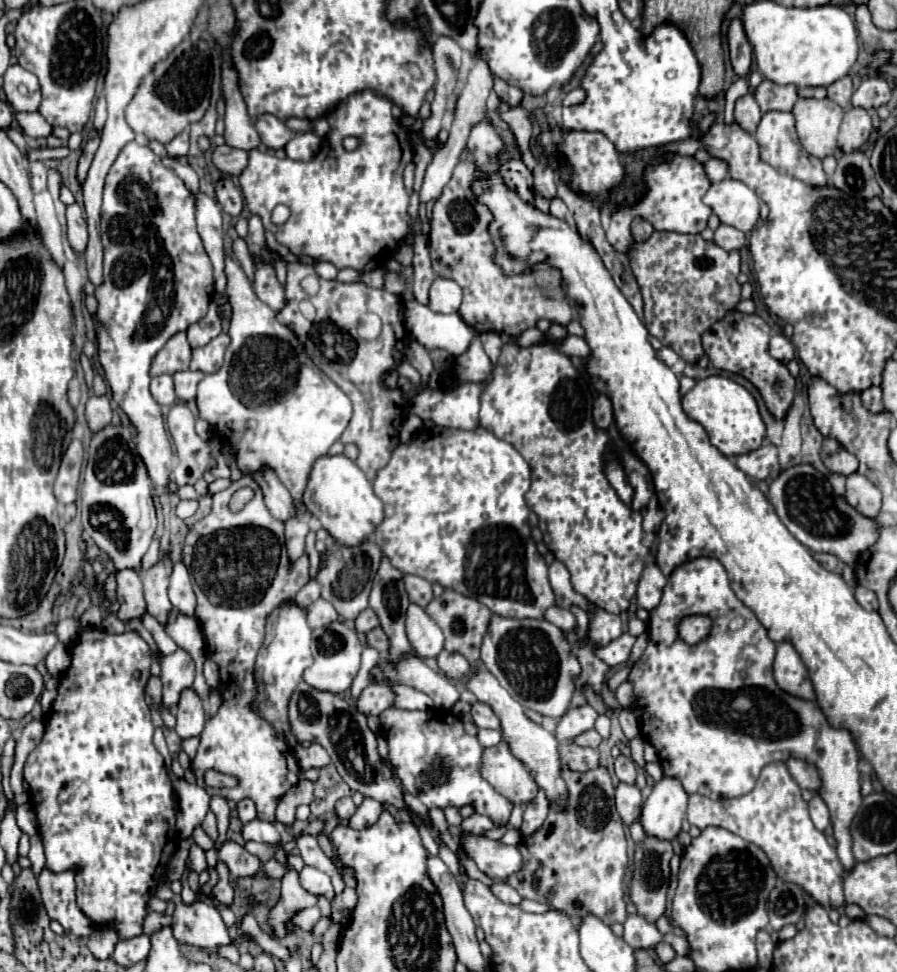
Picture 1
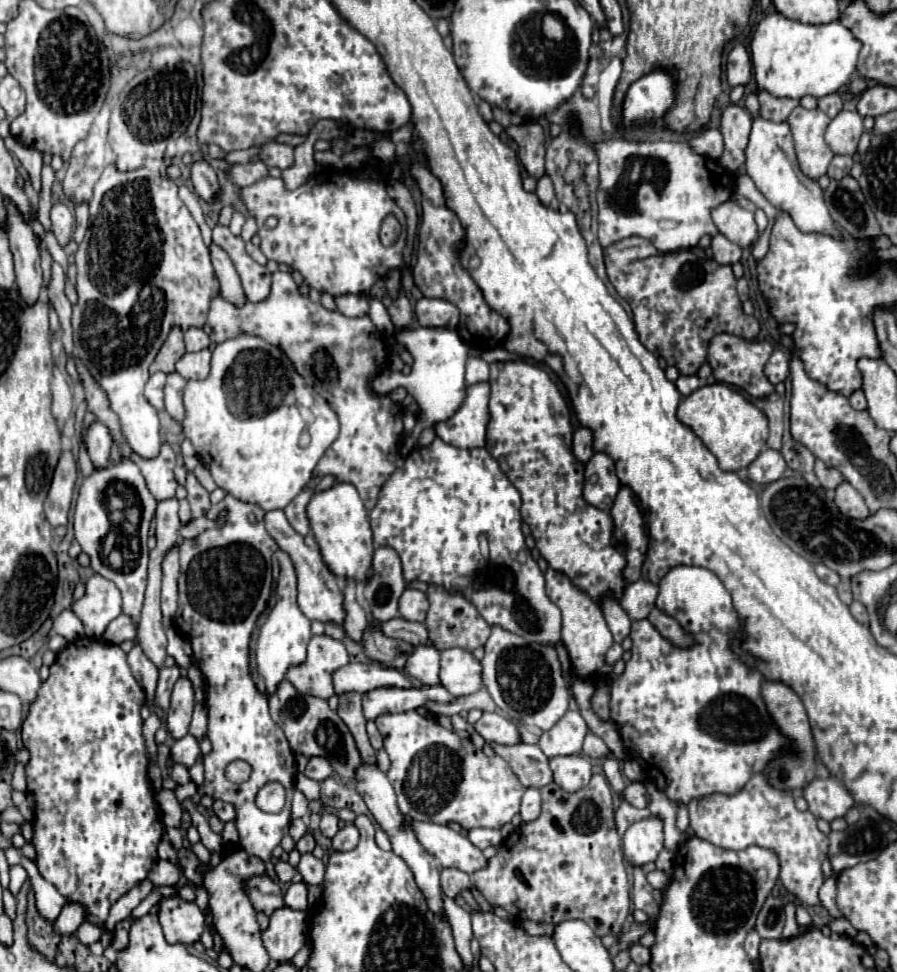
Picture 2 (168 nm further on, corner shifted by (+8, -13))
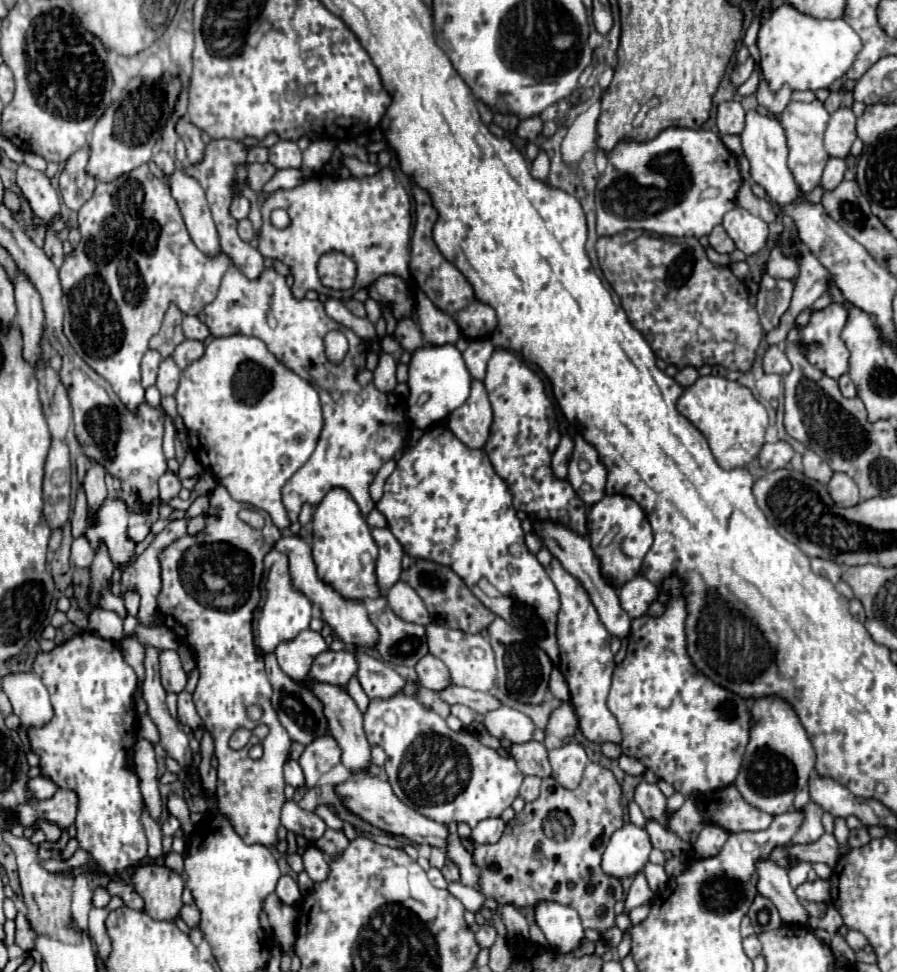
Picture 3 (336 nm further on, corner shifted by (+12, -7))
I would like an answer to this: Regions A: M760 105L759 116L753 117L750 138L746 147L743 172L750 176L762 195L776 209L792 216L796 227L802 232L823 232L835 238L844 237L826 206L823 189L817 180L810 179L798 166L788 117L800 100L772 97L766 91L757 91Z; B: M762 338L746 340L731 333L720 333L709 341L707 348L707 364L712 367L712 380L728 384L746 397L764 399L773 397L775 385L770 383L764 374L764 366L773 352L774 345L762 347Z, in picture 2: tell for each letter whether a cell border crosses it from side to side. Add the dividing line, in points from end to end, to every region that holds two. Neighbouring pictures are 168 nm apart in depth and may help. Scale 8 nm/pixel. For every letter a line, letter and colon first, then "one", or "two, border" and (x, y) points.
A: two, border (758, 116), (773, 122), (786, 122)
B: one

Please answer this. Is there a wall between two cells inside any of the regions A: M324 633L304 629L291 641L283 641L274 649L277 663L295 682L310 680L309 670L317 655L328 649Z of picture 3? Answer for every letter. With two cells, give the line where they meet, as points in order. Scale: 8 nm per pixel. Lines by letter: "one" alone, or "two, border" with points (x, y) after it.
A: one

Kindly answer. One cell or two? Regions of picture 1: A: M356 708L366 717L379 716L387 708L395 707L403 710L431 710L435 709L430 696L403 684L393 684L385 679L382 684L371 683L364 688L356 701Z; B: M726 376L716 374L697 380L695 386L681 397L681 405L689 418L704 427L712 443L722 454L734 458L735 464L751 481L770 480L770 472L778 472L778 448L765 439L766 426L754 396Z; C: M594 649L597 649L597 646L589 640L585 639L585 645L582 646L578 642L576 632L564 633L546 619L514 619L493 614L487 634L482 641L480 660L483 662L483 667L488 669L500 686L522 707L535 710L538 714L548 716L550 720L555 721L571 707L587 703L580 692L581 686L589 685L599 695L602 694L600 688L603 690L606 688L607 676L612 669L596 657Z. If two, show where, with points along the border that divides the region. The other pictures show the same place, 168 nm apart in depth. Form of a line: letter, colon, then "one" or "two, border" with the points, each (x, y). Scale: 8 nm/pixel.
A: two, border (382, 684), (388, 684), (392, 688), (395, 694), (393, 706)
B: two, border (765, 439), (755, 449), (741, 453), (734, 458)
C: two, border (566, 633), (571, 651), (580, 666), (576, 689), (570, 700), (571, 706)

